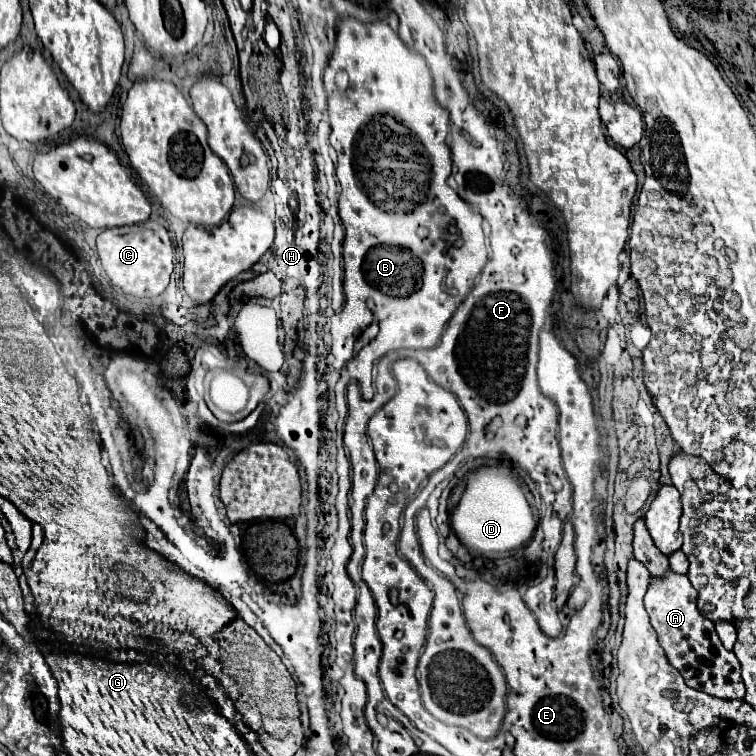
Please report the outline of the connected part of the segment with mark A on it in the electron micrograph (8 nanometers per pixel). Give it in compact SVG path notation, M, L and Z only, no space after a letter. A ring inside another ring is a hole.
M667 570L665 576L651 576L649 590L645 594L645 606L653 628L657 630L659 644L665 648L673 668L677 668L685 676L687 686L695 690L717 698L743 698L745 684L741 680L741 666L737 664L737 656L723 648L715 632L715 624L699 616L695 602L697 592L685 574Z

